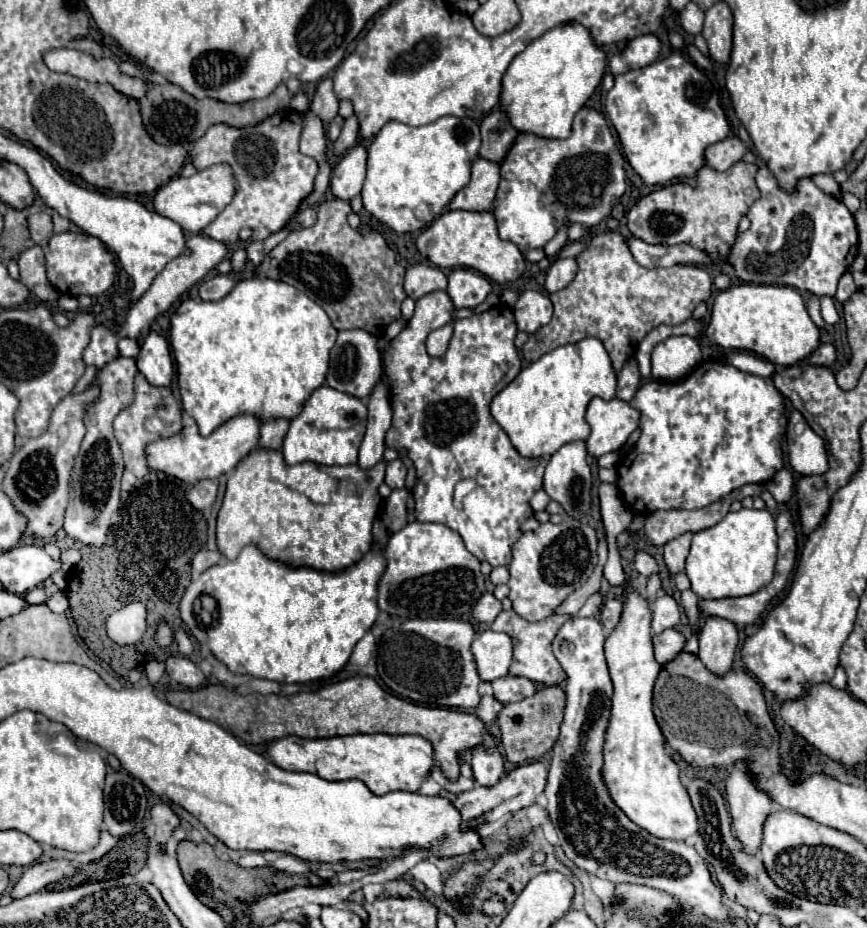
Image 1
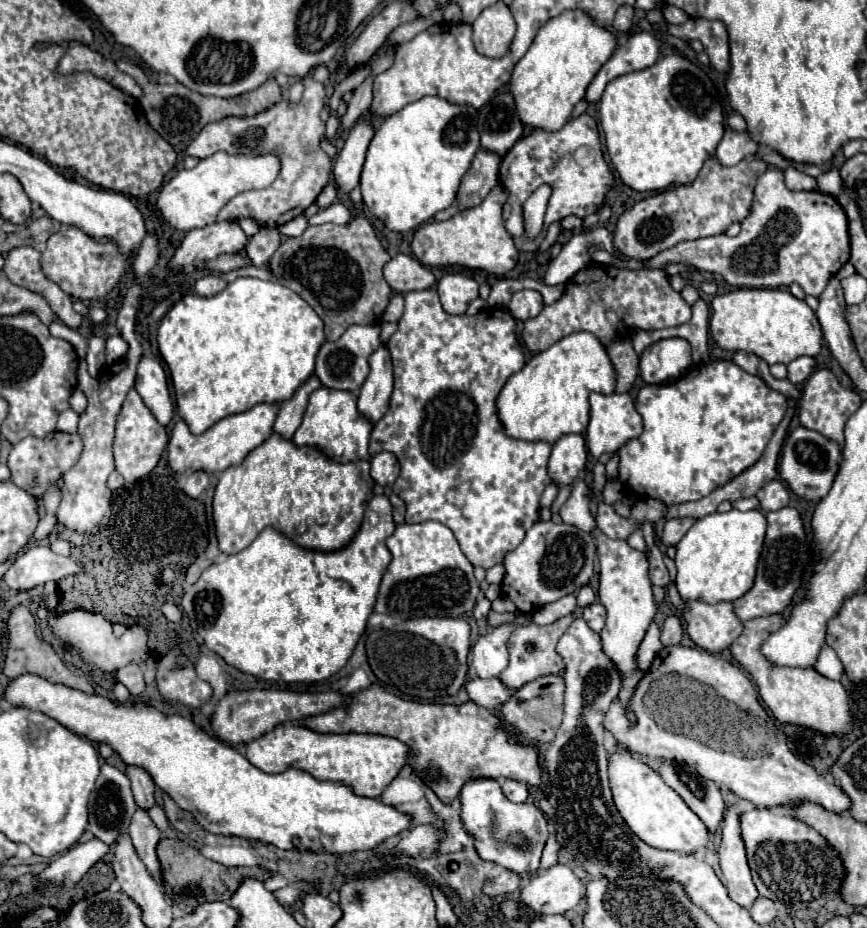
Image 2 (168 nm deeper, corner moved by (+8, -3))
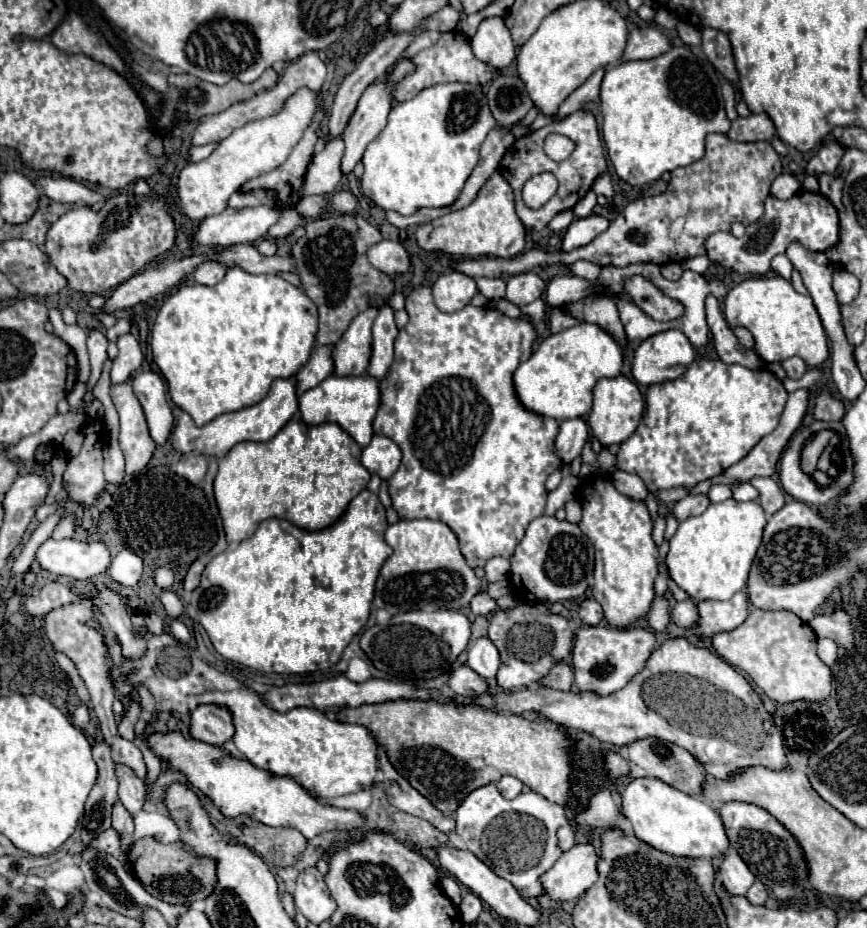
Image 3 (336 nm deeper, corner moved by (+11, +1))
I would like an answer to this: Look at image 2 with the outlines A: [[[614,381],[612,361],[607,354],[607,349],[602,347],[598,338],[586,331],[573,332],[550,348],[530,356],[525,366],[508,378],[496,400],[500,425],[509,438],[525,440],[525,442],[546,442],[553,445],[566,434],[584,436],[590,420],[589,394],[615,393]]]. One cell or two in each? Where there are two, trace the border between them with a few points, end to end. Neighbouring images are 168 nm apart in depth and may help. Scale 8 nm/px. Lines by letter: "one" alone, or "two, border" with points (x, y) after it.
A: one

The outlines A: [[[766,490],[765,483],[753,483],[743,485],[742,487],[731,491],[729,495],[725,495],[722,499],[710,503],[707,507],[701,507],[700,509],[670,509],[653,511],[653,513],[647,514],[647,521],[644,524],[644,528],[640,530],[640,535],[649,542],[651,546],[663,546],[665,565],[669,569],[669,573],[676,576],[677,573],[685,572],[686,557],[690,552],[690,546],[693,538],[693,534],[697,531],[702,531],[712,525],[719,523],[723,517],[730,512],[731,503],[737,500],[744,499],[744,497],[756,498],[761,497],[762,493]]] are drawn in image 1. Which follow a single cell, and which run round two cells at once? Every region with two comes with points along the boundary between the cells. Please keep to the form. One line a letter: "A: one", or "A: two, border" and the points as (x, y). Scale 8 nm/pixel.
A: two, border (693, 533), (690, 531), (682, 532), (662, 545)

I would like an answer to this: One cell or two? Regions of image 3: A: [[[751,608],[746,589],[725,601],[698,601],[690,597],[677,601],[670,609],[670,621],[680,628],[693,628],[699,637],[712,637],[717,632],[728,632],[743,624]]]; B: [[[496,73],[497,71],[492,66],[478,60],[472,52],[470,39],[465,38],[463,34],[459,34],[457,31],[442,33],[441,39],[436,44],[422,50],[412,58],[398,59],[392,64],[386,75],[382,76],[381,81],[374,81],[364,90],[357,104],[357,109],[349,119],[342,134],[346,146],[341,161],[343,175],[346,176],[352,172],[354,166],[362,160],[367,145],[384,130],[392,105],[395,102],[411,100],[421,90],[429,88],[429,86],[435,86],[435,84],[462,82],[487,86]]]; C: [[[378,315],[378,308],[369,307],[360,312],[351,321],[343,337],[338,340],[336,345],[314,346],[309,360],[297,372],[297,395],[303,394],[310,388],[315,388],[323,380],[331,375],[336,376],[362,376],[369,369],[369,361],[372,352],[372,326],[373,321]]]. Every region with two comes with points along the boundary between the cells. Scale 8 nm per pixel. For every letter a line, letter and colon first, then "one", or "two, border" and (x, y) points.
A: two, border (698, 601), (698, 622), (692, 627)
B: two, border (412, 58), (415, 69), (394, 88), (393, 99), (395, 101)
C: two, border (332, 345), (331, 358), (333, 360), (334, 374)

